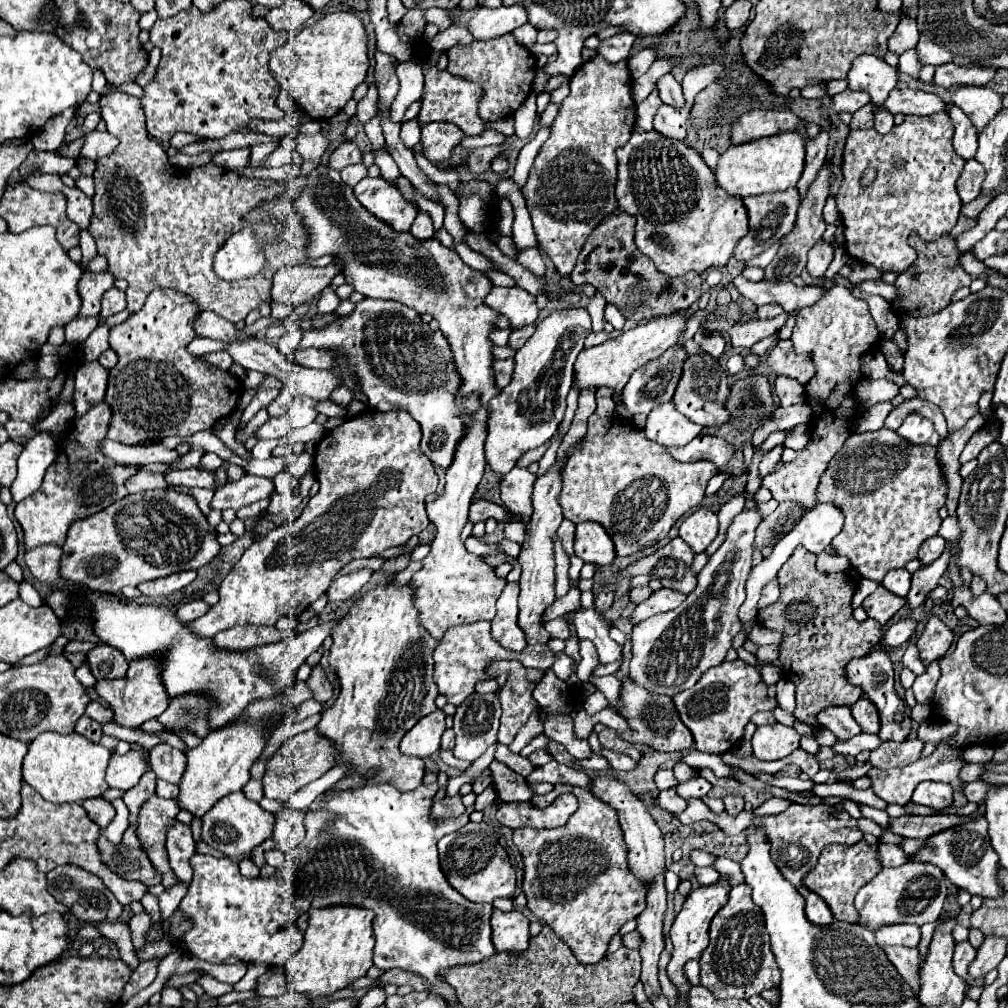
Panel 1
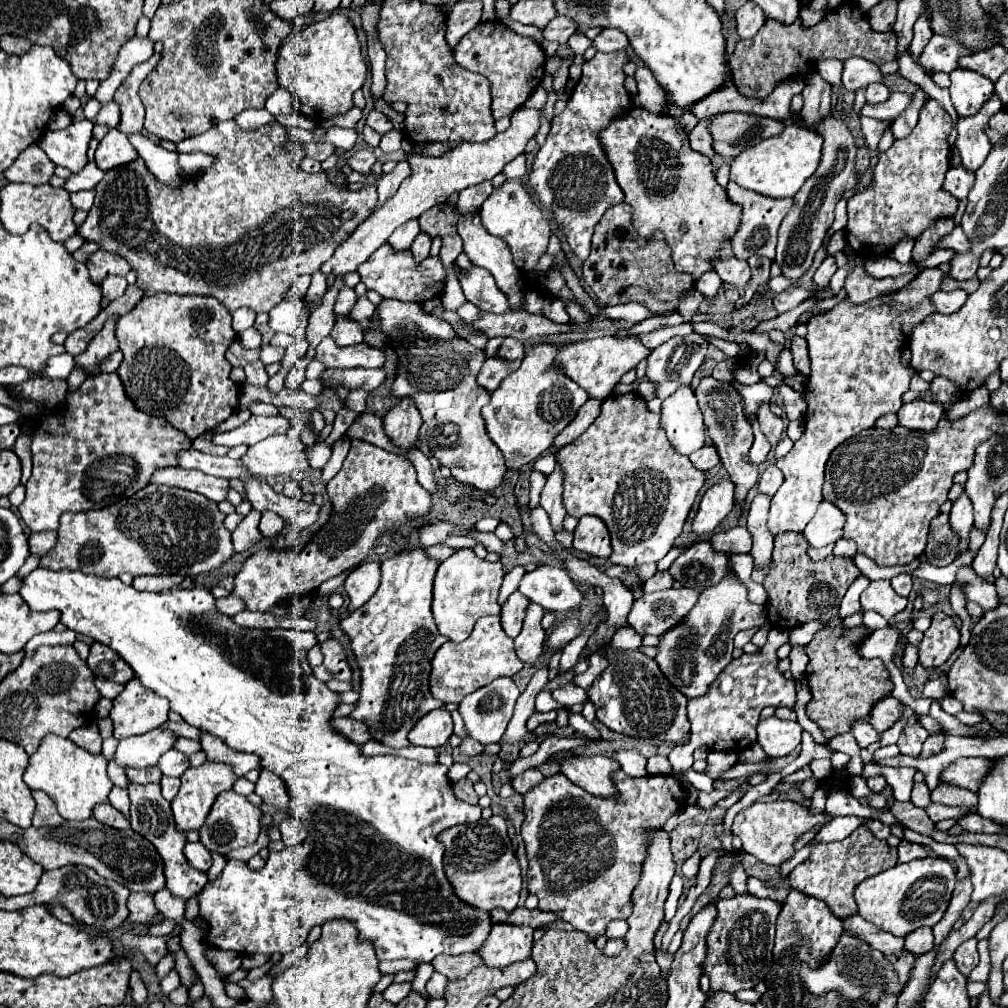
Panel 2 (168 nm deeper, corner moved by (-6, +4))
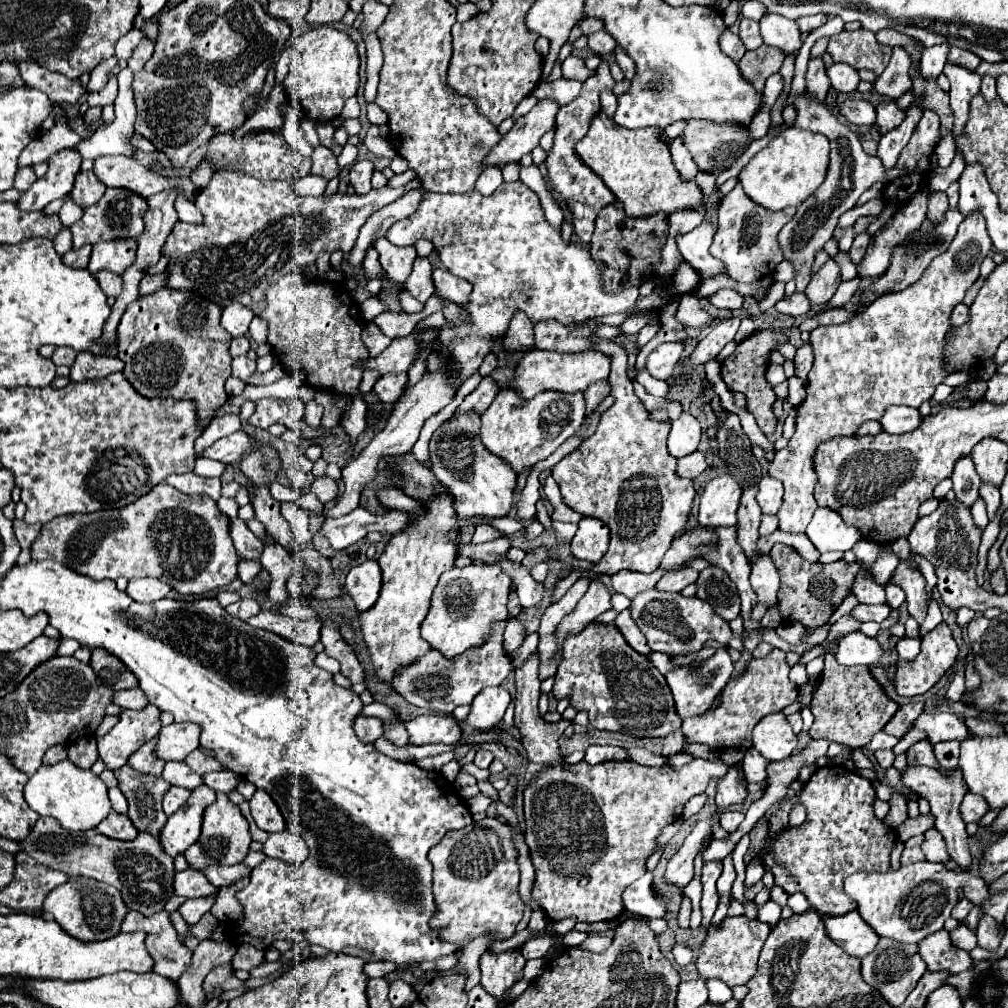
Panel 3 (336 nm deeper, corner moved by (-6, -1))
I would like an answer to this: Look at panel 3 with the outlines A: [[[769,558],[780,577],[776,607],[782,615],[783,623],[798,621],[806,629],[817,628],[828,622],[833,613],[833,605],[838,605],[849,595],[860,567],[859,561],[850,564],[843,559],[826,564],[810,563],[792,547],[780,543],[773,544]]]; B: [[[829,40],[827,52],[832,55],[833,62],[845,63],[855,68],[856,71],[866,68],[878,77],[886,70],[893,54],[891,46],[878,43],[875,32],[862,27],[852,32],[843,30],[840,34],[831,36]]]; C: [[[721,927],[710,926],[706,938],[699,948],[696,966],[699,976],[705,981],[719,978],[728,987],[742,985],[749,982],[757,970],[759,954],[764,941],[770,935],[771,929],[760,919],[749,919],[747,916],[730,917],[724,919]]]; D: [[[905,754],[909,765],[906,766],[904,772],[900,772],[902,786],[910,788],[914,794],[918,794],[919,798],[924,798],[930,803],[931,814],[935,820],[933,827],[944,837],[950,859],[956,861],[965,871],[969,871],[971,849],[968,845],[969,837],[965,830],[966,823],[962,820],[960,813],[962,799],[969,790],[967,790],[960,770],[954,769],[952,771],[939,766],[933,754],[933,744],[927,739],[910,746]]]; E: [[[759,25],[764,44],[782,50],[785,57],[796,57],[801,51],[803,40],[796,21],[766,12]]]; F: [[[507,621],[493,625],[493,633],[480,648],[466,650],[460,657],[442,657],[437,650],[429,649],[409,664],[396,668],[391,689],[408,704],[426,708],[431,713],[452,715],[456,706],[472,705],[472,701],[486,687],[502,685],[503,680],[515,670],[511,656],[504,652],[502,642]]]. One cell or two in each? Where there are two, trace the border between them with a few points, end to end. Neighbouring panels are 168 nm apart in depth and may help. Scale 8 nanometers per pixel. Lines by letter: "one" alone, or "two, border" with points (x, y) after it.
A: one
B: one
C: one
D: two, border (909, 765), (928, 765), (947, 775), (953, 772)
E: one
F: one

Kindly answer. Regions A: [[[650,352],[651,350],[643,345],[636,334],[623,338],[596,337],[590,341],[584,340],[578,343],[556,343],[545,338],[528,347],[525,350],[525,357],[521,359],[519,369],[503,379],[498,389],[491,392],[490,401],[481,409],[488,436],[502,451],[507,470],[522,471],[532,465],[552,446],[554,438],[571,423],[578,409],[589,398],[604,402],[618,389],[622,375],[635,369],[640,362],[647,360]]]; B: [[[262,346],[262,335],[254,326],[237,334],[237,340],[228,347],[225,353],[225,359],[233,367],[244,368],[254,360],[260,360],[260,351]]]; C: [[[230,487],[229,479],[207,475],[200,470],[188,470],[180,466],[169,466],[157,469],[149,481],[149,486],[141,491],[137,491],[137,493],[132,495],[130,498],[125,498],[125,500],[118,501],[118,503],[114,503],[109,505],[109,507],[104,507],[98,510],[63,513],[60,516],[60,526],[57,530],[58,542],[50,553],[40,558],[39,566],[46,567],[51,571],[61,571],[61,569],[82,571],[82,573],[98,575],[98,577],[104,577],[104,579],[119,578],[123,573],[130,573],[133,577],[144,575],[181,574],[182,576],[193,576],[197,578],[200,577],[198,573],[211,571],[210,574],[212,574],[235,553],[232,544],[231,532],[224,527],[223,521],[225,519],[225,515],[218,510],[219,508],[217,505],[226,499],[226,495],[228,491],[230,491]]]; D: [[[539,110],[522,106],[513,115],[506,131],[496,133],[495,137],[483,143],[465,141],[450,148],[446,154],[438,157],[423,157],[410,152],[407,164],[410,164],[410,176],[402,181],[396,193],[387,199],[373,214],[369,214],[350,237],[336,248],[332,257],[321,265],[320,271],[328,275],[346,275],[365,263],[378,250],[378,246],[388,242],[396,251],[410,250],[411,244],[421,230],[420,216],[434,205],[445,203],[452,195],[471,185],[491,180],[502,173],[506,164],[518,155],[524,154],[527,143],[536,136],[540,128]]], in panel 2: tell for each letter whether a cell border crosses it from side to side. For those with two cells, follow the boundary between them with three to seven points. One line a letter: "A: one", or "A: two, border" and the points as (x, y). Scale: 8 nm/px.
A: two, border (569, 343), (557, 354), (554, 362), (589, 397)
B: two, border (236, 340), (245, 348), (260, 348)
C: two, border (149, 484), (162, 484), (192, 490), (207, 496), (216, 504)
D: two, border (419, 219), (410, 218), (403, 222), (388, 237), (387, 241)

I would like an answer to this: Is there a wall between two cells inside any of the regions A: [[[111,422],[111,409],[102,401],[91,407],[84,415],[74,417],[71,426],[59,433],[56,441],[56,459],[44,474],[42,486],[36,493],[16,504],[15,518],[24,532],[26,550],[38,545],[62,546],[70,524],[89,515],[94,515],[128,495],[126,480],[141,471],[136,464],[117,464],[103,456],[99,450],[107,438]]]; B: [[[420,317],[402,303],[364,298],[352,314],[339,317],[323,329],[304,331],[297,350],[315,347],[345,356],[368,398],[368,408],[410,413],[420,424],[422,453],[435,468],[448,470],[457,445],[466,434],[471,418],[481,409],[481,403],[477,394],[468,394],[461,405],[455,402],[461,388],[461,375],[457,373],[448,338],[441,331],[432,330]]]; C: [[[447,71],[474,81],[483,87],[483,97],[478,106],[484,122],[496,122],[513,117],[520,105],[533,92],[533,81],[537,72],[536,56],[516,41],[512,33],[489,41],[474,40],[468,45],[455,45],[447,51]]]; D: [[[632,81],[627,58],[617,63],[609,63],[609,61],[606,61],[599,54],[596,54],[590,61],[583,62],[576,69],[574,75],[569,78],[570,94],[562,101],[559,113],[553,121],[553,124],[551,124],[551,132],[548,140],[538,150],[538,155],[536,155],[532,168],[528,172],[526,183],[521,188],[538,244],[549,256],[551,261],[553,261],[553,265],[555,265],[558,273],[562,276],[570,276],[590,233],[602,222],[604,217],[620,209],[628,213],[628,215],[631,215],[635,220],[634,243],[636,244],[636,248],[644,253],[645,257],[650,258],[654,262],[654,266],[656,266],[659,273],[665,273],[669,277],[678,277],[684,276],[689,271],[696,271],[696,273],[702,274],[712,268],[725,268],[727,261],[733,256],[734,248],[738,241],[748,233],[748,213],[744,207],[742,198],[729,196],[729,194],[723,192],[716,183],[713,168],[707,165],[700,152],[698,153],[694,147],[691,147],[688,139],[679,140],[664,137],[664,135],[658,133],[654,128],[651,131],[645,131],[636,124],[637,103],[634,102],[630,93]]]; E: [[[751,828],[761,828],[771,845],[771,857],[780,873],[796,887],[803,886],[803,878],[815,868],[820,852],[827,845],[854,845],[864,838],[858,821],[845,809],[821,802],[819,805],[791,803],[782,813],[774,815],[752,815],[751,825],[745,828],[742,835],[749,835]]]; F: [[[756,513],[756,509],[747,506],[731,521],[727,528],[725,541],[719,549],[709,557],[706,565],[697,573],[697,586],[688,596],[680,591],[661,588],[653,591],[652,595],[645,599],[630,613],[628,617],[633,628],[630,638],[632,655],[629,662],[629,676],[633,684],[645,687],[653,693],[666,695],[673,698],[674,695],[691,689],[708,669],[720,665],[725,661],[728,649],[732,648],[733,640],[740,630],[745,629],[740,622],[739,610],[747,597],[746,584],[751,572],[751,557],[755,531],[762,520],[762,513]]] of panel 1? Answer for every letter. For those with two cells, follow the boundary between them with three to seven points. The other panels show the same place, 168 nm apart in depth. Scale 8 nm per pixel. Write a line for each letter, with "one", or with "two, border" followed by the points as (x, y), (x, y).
A: one
B: one
C: one
D: two, border (635, 123), (627, 141), (614, 152), (616, 157), (614, 194), (619, 208)
E: one
F: two, border (687, 596), (671, 610), (654, 614), (633, 626)

